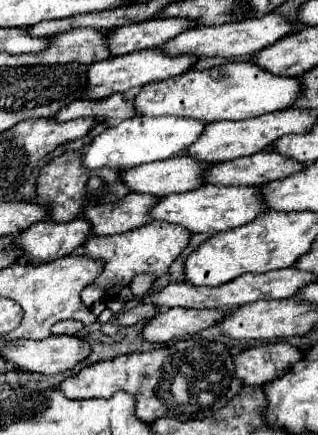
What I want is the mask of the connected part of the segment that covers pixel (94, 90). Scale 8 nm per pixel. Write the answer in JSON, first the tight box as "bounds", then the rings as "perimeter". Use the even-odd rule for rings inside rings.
{"bounds":[84,50,198,98],"perimeter":[[[144,50],[144,52],[136,52],[136,54],[124,54],[124,56],[112,56],[104,62],[96,62],[88,68],[88,90],[84,94],[84,98],[106,98],[110,94],[116,92],[126,92],[130,88],[142,88],[150,82],[160,82],[164,78],[182,74],[186,70],[192,70],[194,64],[198,62],[198,58],[194,56],[170,56],[164,50]]]}

